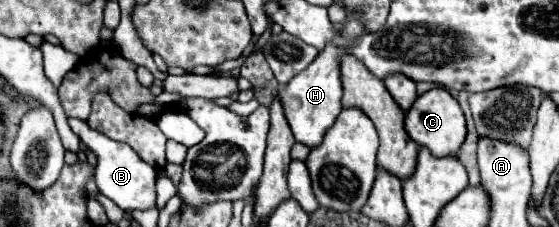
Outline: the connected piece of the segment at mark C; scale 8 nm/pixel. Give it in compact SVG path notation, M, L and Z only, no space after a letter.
M430 89L420 95L406 113L404 127L418 147L428 147L434 157L456 157L466 139L466 119L458 101L446 89Z

